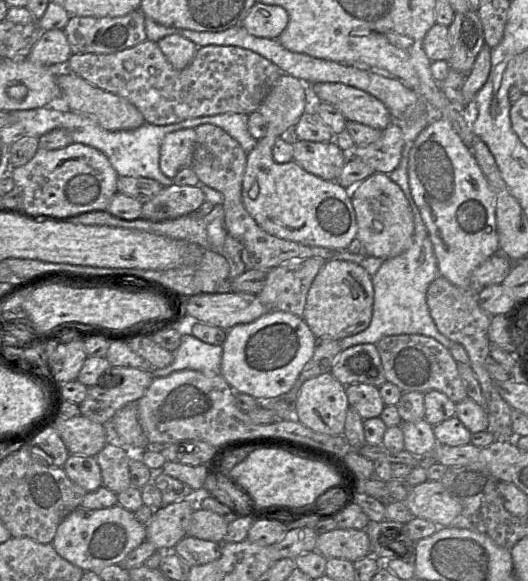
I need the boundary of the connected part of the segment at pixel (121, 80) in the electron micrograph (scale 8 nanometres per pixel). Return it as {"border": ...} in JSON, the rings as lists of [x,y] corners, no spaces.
{"border":[[[148,40],[114,54],[72,54],[66,68],[90,84],[127,99],[142,113],[145,123],[156,126],[225,113],[250,115],[258,111],[273,84],[282,74],[279,67],[271,61],[237,46],[200,47],[191,63],[186,68],[177,70],[165,59],[157,43]]]}

